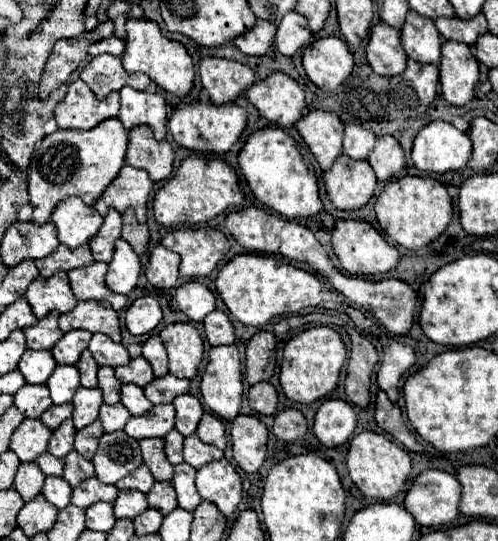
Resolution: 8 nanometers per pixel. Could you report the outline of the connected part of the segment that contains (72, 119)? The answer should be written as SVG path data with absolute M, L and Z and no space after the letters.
M73 81L63 101L55 107L55 121L61 129L93 129L105 119L117 117L119 93L109 93L107 99L99 101L95 93L81 81Z

